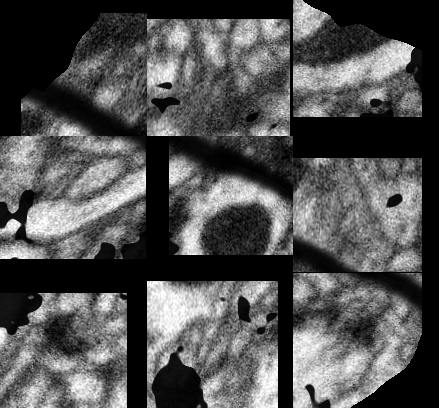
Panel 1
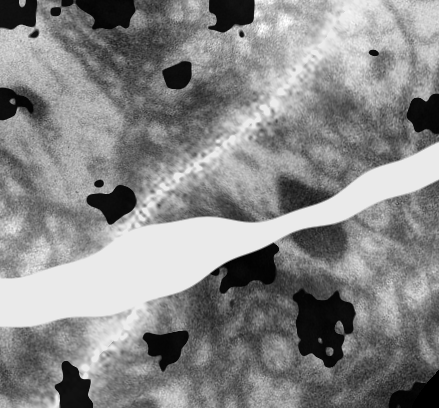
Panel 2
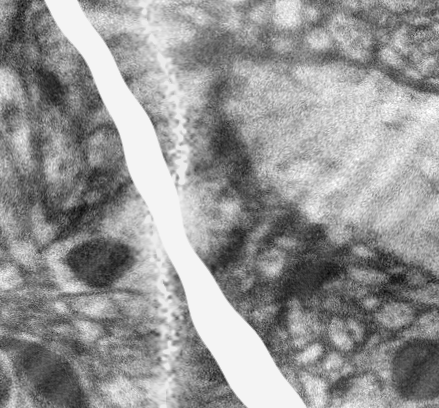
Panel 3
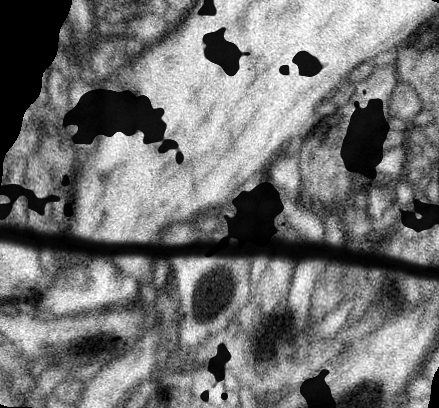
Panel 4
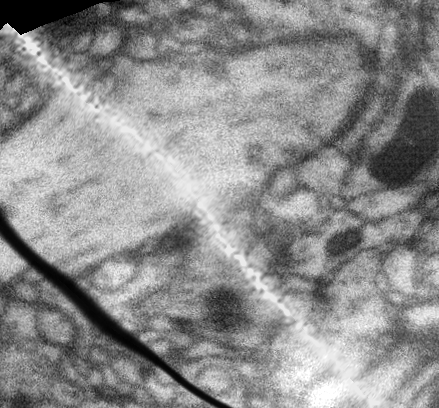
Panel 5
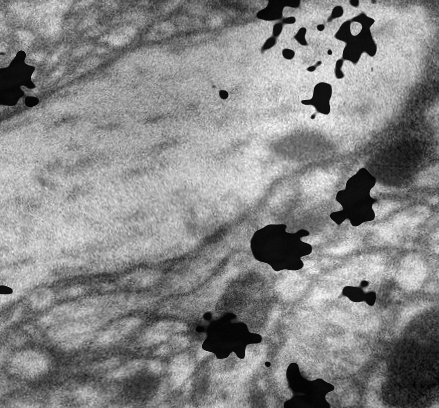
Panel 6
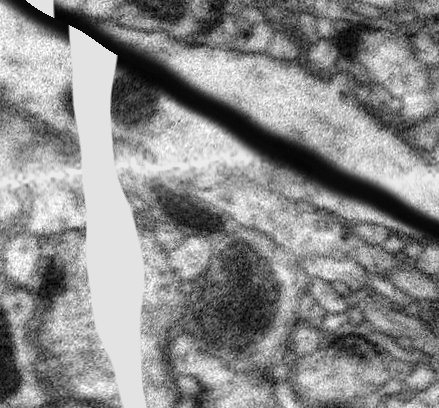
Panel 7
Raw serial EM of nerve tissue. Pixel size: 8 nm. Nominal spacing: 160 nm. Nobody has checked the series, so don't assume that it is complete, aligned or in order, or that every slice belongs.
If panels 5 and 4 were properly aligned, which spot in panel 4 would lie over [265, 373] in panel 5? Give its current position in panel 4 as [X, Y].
[376, 285]

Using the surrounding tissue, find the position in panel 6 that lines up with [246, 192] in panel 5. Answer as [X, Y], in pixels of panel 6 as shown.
[249, 178]

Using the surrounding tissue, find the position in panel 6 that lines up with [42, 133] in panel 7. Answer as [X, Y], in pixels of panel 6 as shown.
[386, 166]

